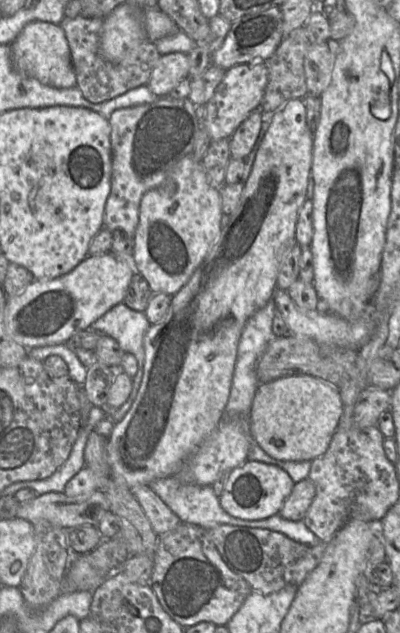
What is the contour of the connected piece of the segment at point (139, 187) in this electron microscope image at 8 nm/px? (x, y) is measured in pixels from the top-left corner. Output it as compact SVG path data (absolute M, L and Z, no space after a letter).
M158 98L155 102L115 110L108 118L111 132L110 192L104 208L104 227L134 235L139 222L143 195L166 184L175 165L190 155L201 121L196 106L187 98Z

